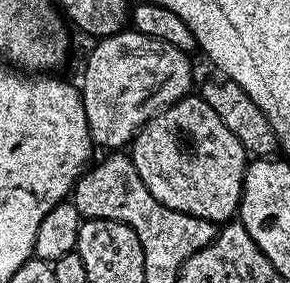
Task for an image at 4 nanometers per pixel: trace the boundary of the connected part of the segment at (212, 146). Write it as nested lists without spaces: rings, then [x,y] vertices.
[[[187,95],[156,114],[138,130],[128,156],[144,179],[144,187],[164,207],[215,223],[229,222],[237,214],[248,154],[201,96]]]

